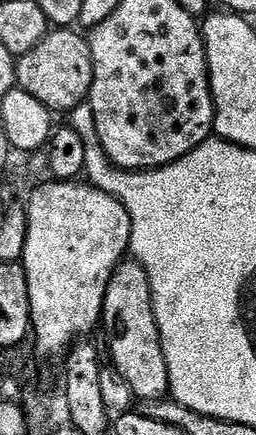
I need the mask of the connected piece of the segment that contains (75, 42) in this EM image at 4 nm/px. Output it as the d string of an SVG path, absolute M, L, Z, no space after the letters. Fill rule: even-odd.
M66 26L52 30L44 42L36 46L36 50L28 50L28 54L19 56L16 60L17 87L32 94L36 102L44 102L44 106L54 114L69 114L76 106L87 103L93 77L94 59L89 39L81 31Z

